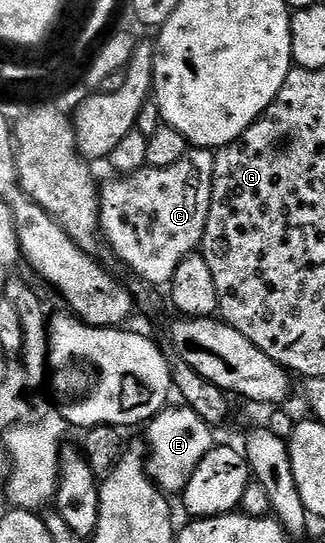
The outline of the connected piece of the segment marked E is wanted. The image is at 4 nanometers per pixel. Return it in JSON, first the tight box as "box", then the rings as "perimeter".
{"box":[146,405,214,493],"perimeter":[[[169,405],[159,411],[147,424],[146,458],[148,460],[148,476],[155,481],[156,486],[165,493],[182,493],[194,477],[194,469],[202,465],[202,457],[210,453],[214,446],[214,429],[206,423],[194,409],[185,405]]]}

